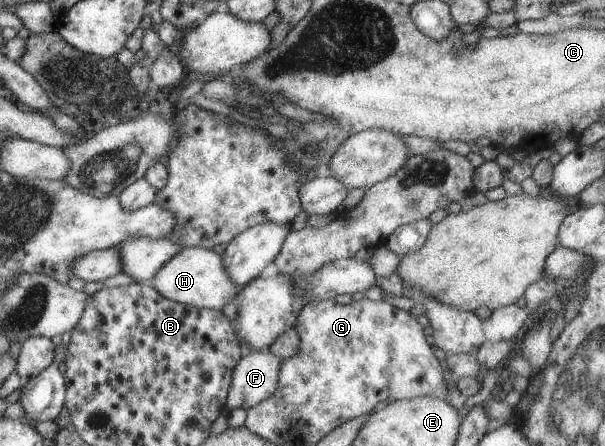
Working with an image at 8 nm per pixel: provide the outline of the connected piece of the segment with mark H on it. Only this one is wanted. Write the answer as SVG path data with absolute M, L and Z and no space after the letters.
M183 247L147 282L159 295L175 303L185 304L197 309L221 311L226 303L237 297L241 289L236 287L226 275L222 256L212 249Z

